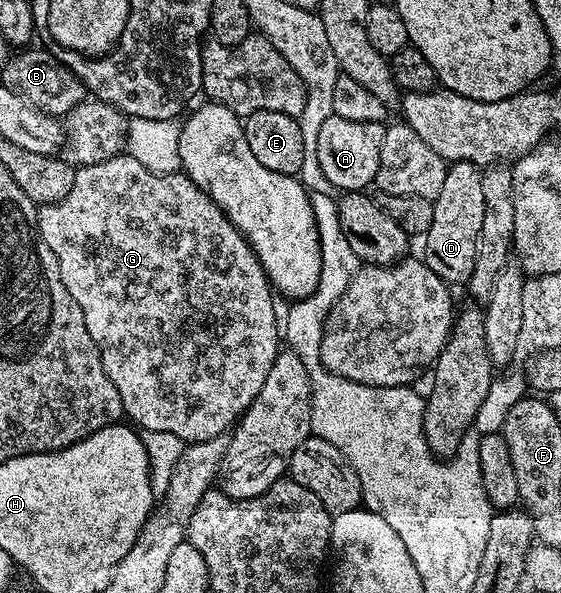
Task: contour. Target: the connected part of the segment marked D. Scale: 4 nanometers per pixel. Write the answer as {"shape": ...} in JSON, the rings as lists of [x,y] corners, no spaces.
{"shape":[[[473,162],[451,163],[446,172],[446,181],[442,183],[442,192],[432,202],[434,208],[434,220],[430,220],[430,228],[423,235],[424,254],[422,261],[435,272],[442,281],[449,284],[467,284],[474,272],[475,252],[477,251],[478,232],[481,231],[485,201],[482,198],[483,173],[481,167],[475,166]]]}

